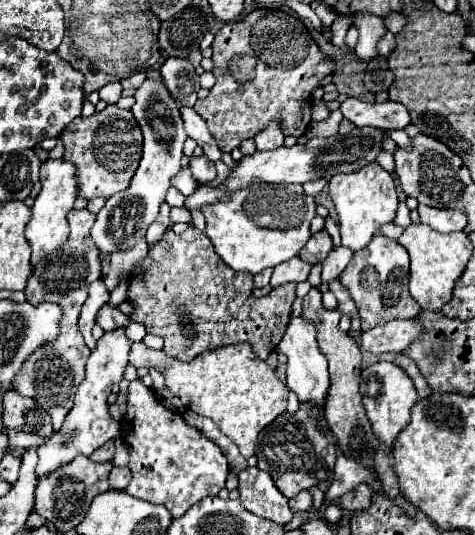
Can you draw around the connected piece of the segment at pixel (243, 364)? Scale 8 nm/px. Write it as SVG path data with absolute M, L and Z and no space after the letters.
M133 343L131 365L161 371L165 375L167 389L179 397L187 409L195 411L197 415L211 417L217 427L237 443L243 457L253 455L259 431L287 409L287 385L265 361L255 357L249 343L211 349L187 363L171 359L163 351L149 349L145 343Z

